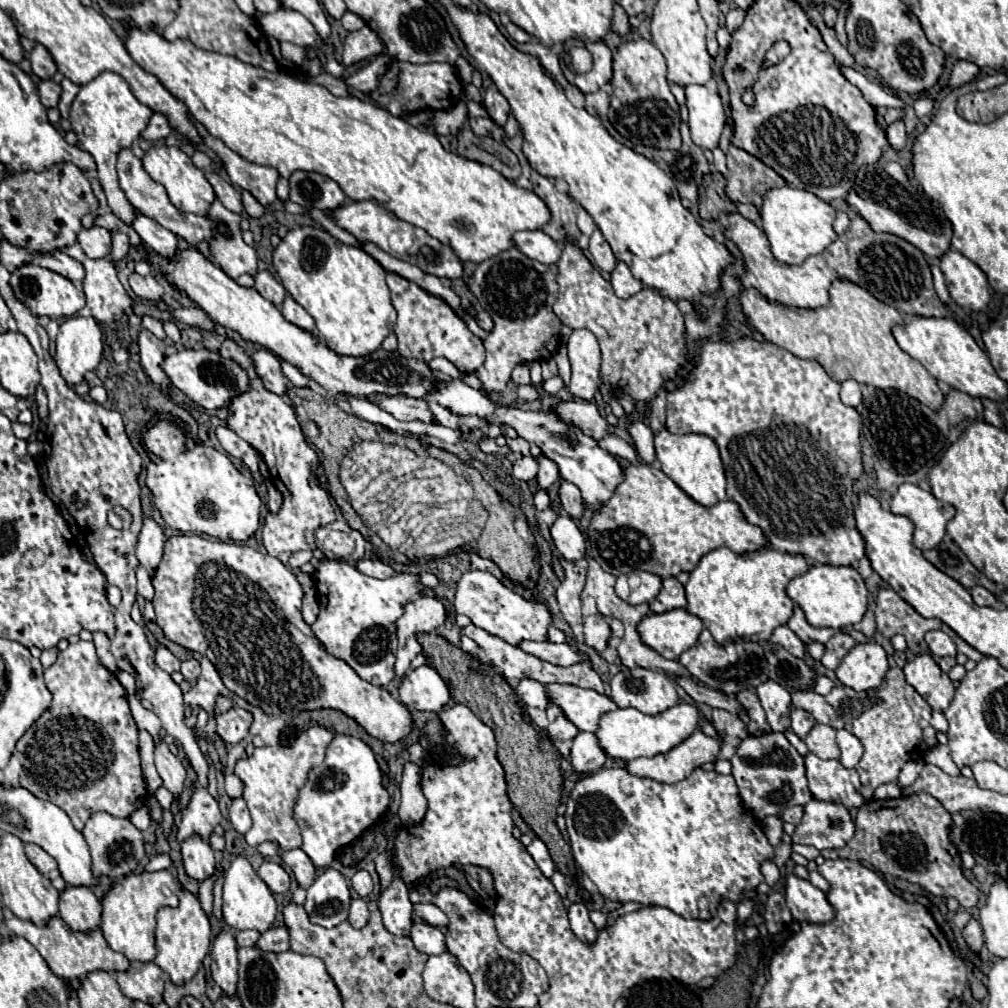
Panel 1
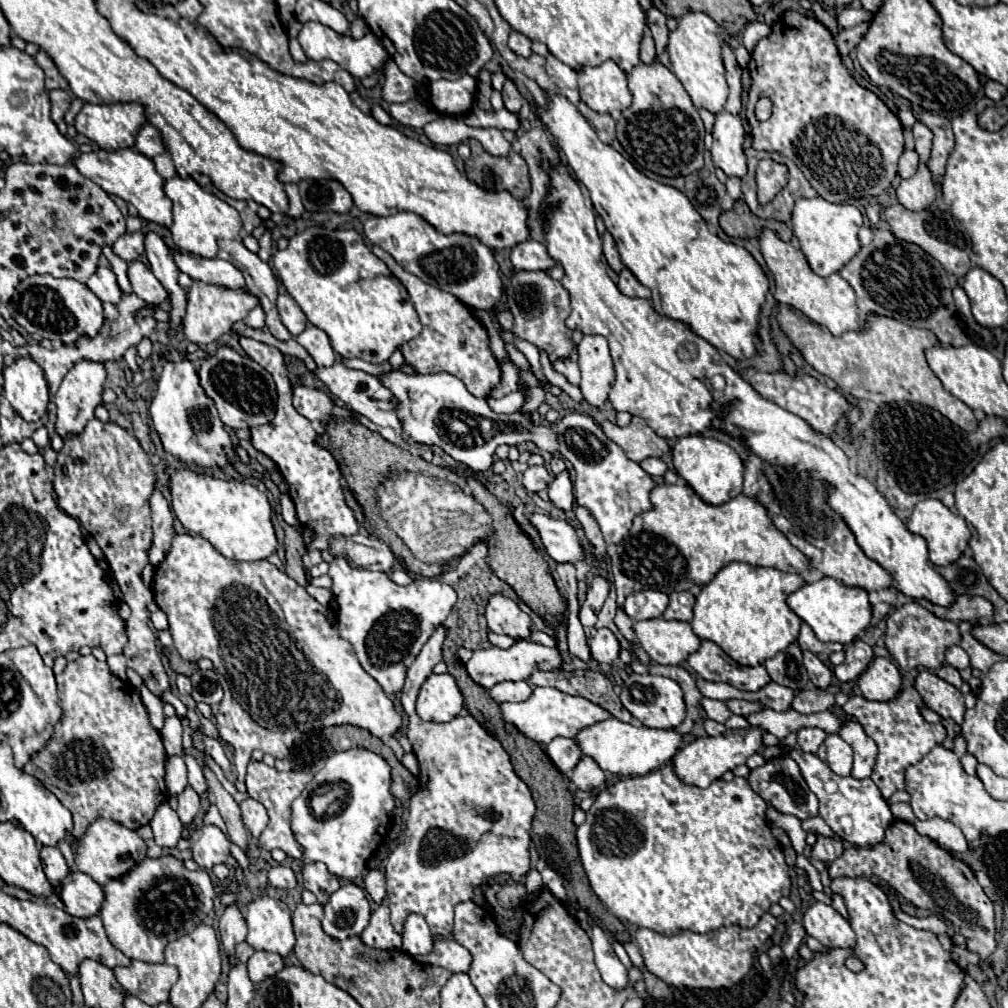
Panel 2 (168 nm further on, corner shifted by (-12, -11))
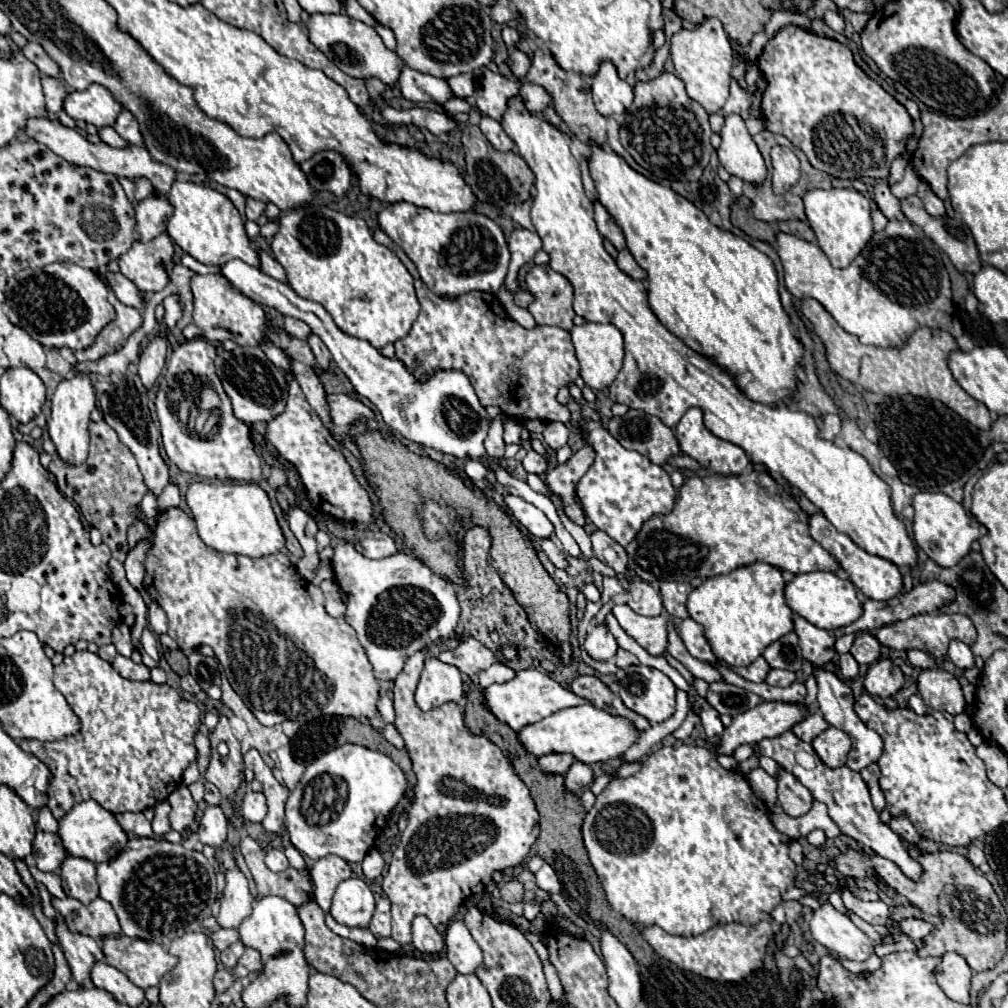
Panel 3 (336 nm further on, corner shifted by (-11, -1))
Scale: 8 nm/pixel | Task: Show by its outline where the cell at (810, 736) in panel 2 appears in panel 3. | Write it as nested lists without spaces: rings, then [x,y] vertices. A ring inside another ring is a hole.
[[[812,712],[812,714],[808,714],[804,720],[800,720],[794,728],[792,728],[792,732],[800,738],[800,740],[804,740],[804,742],[812,742],[820,732],[824,732],[826,728],[828,728],[830,724],[824,720],[824,716],[820,714],[820,712]]]

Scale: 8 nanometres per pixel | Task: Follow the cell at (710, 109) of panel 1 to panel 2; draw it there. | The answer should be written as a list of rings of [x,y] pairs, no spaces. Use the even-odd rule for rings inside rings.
[[[719,112],[715,116],[715,128],[713,128],[713,164],[721,168],[727,176],[743,178],[747,172],[747,160],[743,152],[743,140],[745,130],[739,116],[733,116],[729,112]]]

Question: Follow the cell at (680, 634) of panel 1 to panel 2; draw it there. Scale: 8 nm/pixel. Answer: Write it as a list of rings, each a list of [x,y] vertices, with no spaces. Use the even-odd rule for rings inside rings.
[[[653,618],[633,622],[633,632],[643,650],[649,654],[649,658],[657,664],[667,666],[683,664],[687,656],[693,654],[701,644],[699,636],[695,636],[689,622],[679,620]]]

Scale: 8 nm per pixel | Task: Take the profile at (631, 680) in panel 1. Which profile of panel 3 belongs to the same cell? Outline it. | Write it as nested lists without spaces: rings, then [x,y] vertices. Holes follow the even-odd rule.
[[[628,666],[620,682],[622,702],[650,722],[664,722],[676,710],[676,686],[650,666]]]

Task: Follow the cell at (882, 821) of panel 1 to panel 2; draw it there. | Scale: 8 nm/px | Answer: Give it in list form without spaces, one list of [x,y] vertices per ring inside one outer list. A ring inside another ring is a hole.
[[[895,820],[885,834],[885,842],[871,848],[847,848],[837,860],[829,864],[829,878],[871,878],[879,876],[885,880],[899,896],[917,908],[925,908],[949,920],[965,936],[965,948],[979,956],[985,964],[995,952],[995,912],[993,902],[987,898],[979,886],[975,874],[967,864],[953,858],[931,838],[917,834],[913,824]]]

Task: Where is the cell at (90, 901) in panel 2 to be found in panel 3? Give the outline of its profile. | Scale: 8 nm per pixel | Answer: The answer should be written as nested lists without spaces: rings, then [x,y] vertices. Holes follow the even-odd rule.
[[[68,856],[60,866],[60,876],[66,896],[80,900],[82,904],[90,904],[98,896],[96,866],[92,862]]]

